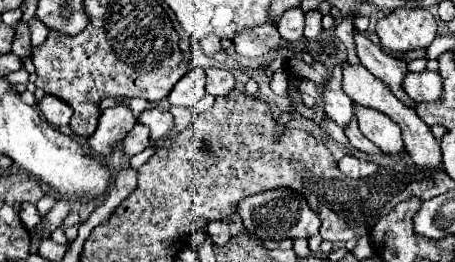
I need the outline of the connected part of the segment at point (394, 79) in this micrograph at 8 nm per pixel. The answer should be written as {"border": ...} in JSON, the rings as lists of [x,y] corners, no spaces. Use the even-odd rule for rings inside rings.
{"border":[[[354,30],[354,46],[356,46],[356,54],[358,54],[362,66],[366,66],[376,78],[380,78],[392,90],[392,94],[396,98],[400,98],[406,106],[414,106],[414,102],[410,98],[406,98],[406,94],[402,90],[402,80],[408,74],[406,62],[386,54],[384,50],[380,50],[376,44],[372,44],[366,36],[362,36],[356,30]]]}

